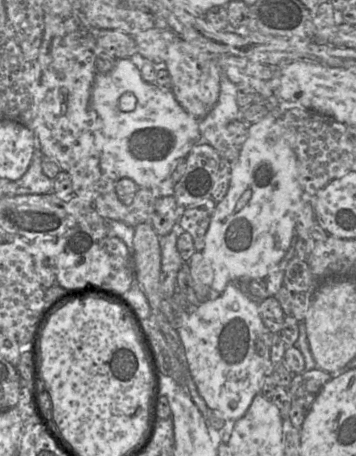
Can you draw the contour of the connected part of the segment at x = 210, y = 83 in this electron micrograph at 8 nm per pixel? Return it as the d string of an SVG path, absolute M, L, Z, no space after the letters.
M176 38L168 47L164 67L170 73L174 97L191 116L199 120L212 110L219 98L220 68L217 59L181 38Z

